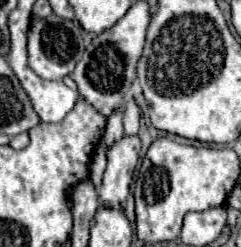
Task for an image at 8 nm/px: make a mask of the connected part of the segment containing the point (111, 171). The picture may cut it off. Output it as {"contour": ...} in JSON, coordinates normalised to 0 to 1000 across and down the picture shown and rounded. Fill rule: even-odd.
{"contour":[[[510,551],[444,615],[444,688],[427,704],[427,753],[411,769],[419,834],[519,842],[552,688],[577,656],[585,567],[568,551]]]}

